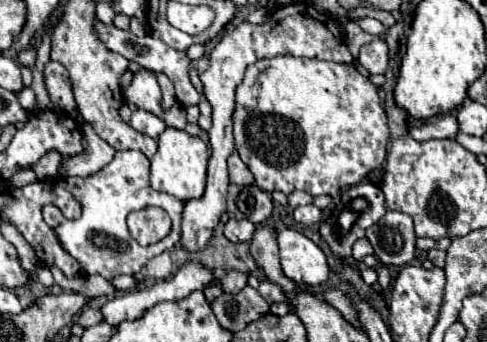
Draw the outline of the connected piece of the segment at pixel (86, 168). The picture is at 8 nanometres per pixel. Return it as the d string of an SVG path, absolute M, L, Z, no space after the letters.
M83 125L83 137L87 141L85 151L79 157L63 159L61 177L71 177L71 175L87 177L103 169L115 157L115 149L109 147L89 125Z

